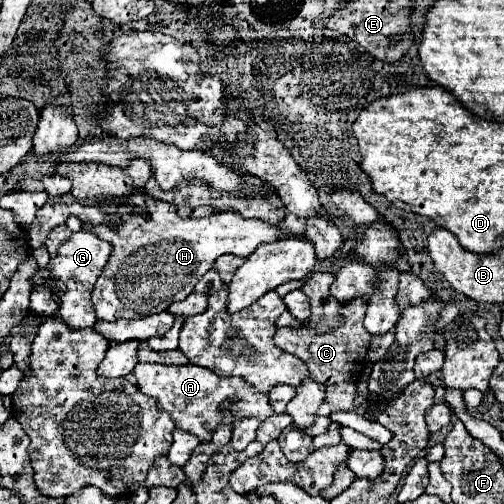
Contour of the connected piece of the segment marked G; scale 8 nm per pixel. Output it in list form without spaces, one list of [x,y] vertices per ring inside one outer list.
[[[77,231],[65,243],[59,245],[57,255],[49,259],[47,267],[39,269],[37,275],[31,277],[33,287],[45,285],[47,281],[53,281],[51,283],[51,291],[57,293],[61,301],[59,301],[59,311],[55,315],[51,315],[51,317],[59,317],[73,331],[87,329],[87,327],[93,327],[97,323],[97,315],[95,315],[93,301],[91,301],[91,291],[93,291],[93,283],[101,275],[101,271],[103,271],[103,267],[105,267],[105,263],[109,259],[109,255],[111,255],[109,243],[97,239],[89,231]]]

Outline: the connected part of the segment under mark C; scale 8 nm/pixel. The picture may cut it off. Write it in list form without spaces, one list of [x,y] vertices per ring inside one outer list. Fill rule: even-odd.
[[[357,297],[341,305],[339,315],[345,319],[345,323],[339,329],[331,329],[327,333],[319,333],[311,323],[303,323],[299,329],[295,327],[281,327],[275,335],[275,345],[291,355],[297,355],[311,373],[311,379],[321,383],[325,387],[325,401],[319,407],[317,415],[331,415],[333,411],[349,411],[353,407],[357,379],[365,369],[367,352],[371,335],[363,327],[365,319],[365,299]]]

